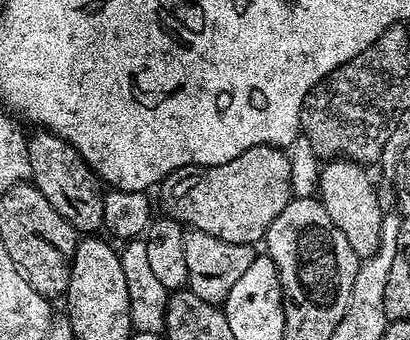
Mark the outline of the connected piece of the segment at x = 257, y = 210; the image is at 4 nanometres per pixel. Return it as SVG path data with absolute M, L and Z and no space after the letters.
M256 146L231 160L218 166L184 166L165 177L160 183L161 202L165 205L164 213L186 227L202 230L221 240L233 244L253 246L265 237L267 228L287 208L287 204L295 197L293 191L293 166L284 149L279 146Z

